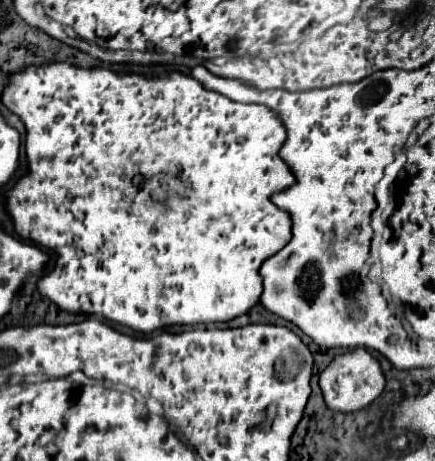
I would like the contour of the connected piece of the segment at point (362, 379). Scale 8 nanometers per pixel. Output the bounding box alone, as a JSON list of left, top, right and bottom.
[319,350,383,412]

